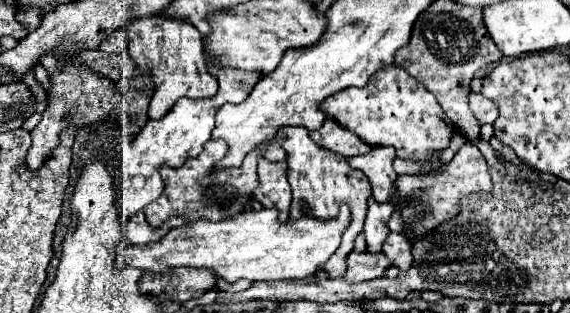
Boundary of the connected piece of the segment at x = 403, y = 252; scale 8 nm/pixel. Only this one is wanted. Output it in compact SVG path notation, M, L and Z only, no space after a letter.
M389 232L389 238L385 238L383 254L389 256L401 272L409 270L409 266L411 266L411 262L413 262L411 244L409 244L409 240L405 238L403 232Z

